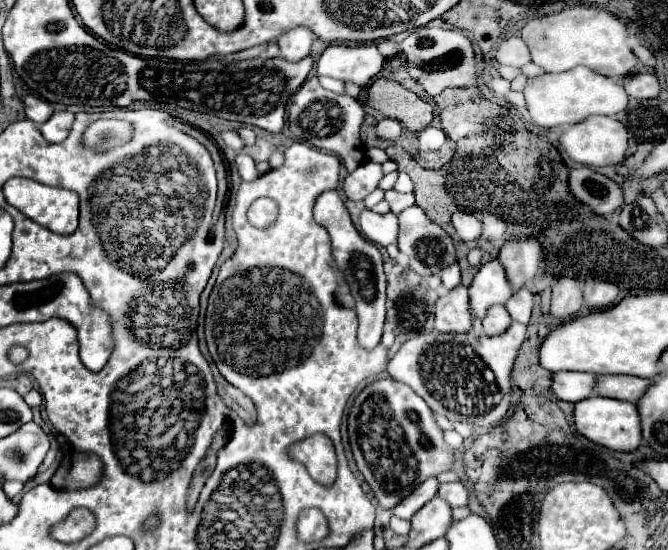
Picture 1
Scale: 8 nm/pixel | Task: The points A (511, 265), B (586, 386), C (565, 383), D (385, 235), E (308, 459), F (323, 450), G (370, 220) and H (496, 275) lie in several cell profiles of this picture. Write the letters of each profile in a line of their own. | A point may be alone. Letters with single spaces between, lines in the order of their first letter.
A
B C
D G
E F
H

